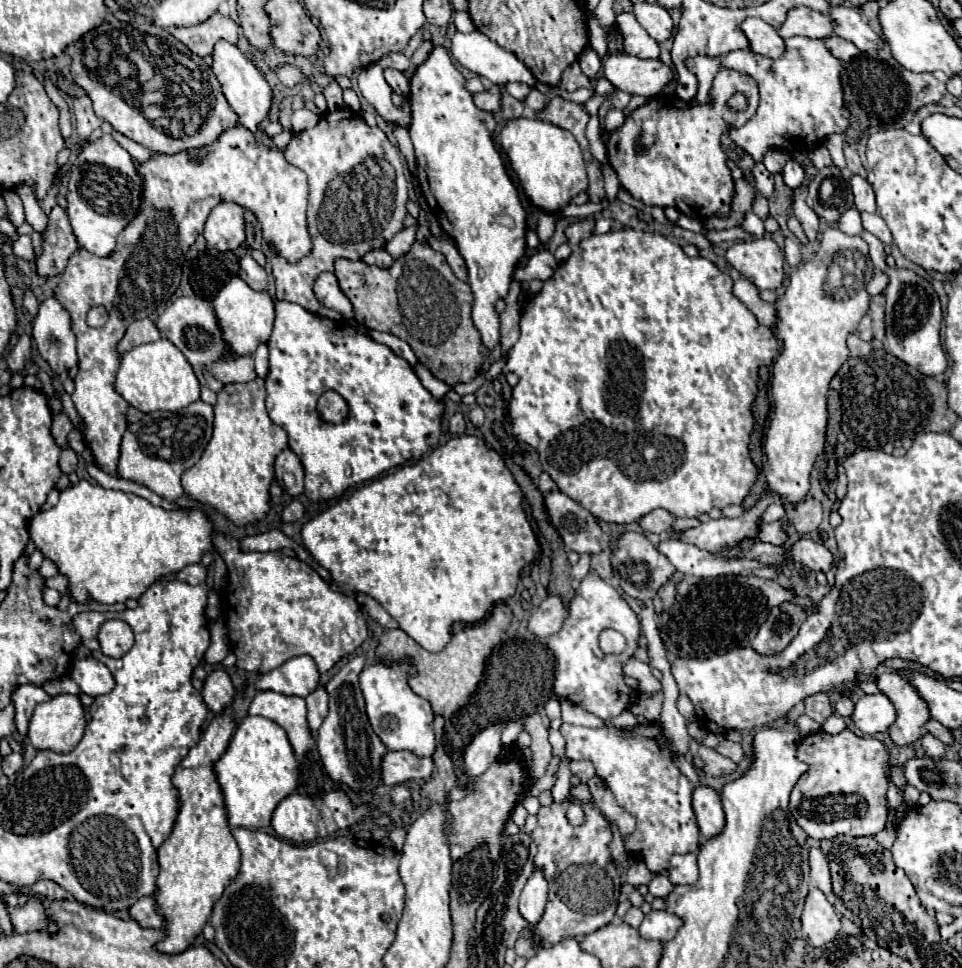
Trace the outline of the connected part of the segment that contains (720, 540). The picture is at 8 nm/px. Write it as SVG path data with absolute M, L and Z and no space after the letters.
M770 497L760 499L752 509L744 511L736 519L728 519L722 515L720 519L710 519L708 523L700 523L692 531L672 533L672 535L684 543L692 543L710 553L718 553L722 545L738 545L746 537L750 537L750 539L756 537L756 533L758 533L756 521L758 521L760 513L770 505L770 501L772 501Z

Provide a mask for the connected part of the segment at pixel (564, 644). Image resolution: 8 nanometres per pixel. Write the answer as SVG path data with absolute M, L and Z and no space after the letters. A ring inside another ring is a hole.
M596 573L586 575L568 607L568 619L564 621L562 629L548 639L548 649L556 657L554 691L600 719L612 719L620 715L624 709L630 707L630 701L636 697L636 691L624 683L620 663L632 657L634 649L638 647L638 637L638 617L628 607L622 593L602 581ZM604 629L616 629L618 633L622 633L628 641L628 649L624 649L624 653L620 655L604 655L598 647L598 637Z

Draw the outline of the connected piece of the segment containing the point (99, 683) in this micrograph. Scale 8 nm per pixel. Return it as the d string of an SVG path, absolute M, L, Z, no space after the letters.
M86 657L86 659L78 659L72 665L70 677L80 685L82 693L96 697L96 695L104 695L108 691L112 691L114 687L114 679L112 673L108 671L108 667L100 661L96 661L94 657Z

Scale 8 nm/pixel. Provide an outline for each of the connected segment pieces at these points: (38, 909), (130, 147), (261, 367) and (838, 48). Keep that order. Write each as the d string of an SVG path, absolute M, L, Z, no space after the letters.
M26 903L22 907L6 907L12 919L12 925L18 933L24 931L36 931L36 929L48 929L48 931L56 931L56 927L50 923L44 915L44 907L40 903Z
M112 131L110 135L120 143L120 147L124 147L124 149L132 155L132 159L136 159L136 161L144 161L144 159L148 159L150 151L148 151L146 147L142 147L142 145L138 145L138 143L134 143L132 139L124 137L124 135L122 135L122 133L118 133L118 131Z
M262 343L262 345L256 349L254 361L256 361L256 373L258 373L258 377L264 379L264 377L268 375L268 347L266 347L266 343Z
M836 35L826 37L826 39L822 39L822 41L824 41L826 49L828 49L836 59L840 59L840 61L850 61L852 57L856 57L856 55L860 53L860 51L854 47L854 43L848 43L848 41L844 41L844 39L836 37Z

